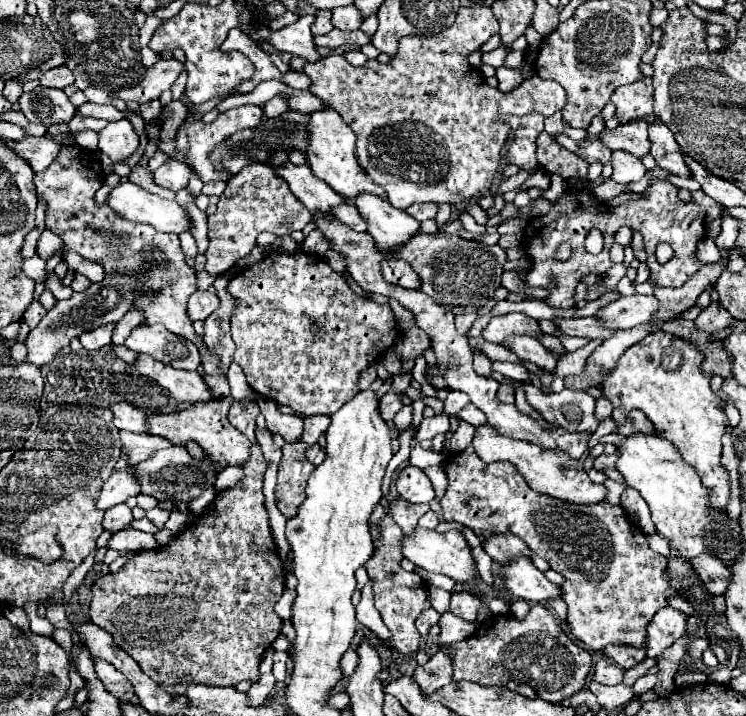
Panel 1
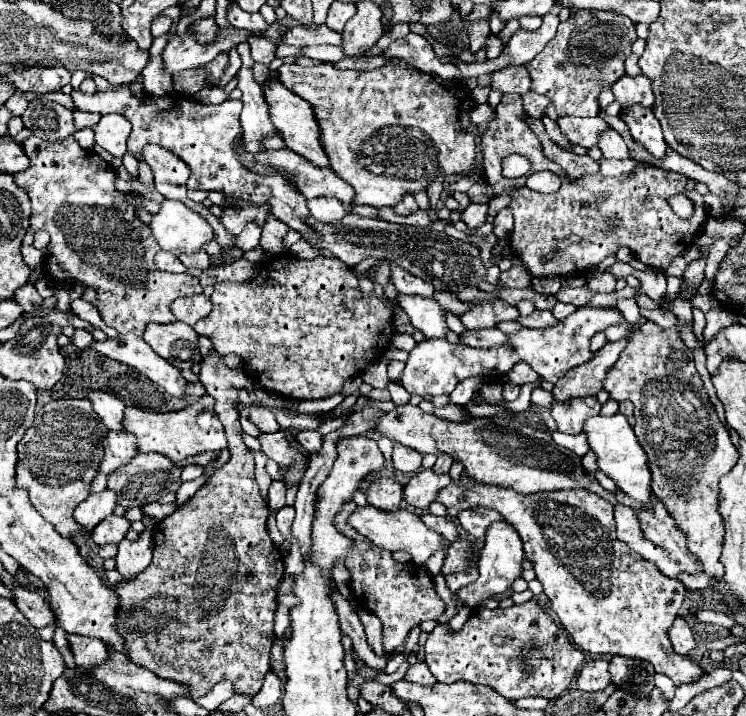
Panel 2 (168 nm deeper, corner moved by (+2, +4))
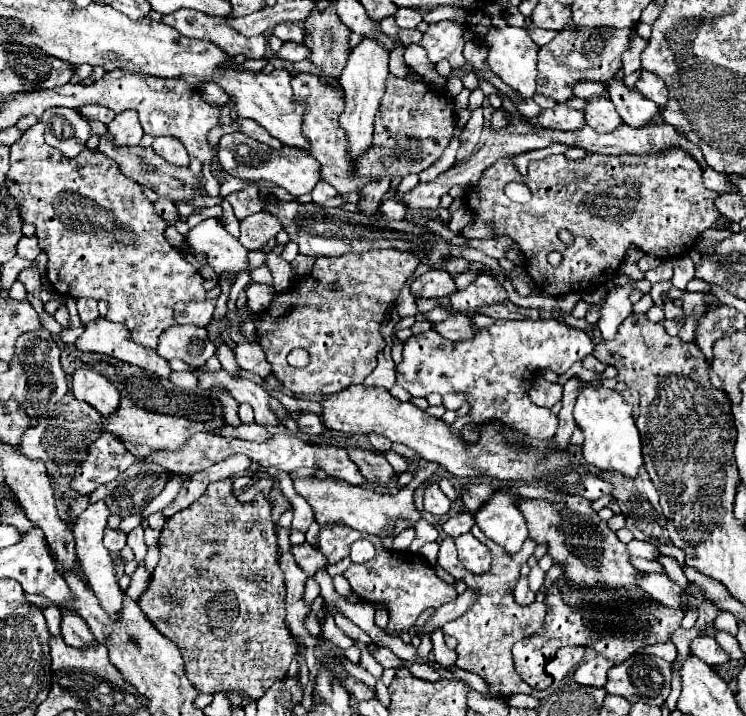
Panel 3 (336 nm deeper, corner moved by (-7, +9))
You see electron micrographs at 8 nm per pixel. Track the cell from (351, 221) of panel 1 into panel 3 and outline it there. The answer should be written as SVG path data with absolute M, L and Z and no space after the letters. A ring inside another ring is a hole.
M317 182L317 186L313 188L311 196L313 196L313 202L321 202L321 200L327 200L327 198L333 198L337 194L337 190L333 190L333 186L329 186L327 182Z

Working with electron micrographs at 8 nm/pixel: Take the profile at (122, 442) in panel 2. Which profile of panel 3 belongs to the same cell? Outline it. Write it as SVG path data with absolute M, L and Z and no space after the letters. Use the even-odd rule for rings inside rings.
M103 432L89 448L85 460L71 476L71 488L81 496L95 492L97 486L117 478L135 456L121 446L121 440L109 432Z

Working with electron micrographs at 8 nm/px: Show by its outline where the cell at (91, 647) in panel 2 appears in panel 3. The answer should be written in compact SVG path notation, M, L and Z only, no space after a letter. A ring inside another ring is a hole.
M61 610L61 636L71 646L85 646L95 642L87 622L75 610Z

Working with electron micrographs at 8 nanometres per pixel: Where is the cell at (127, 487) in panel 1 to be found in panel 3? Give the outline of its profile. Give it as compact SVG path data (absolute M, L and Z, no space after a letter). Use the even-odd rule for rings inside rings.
M105 502L91 504L77 518L77 524L73 528L73 534L75 534L75 540L77 540L79 564L85 570L85 576L87 576L87 582L89 582L91 590L99 598L99 604L109 614L109 618L119 620L119 614L123 610L123 590L119 588L119 582L117 582L117 576L115 576L115 564L113 564L111 556L109 556L109 550L103 546L103 530L107 526L107 518L109 518L109 510L107 510Z

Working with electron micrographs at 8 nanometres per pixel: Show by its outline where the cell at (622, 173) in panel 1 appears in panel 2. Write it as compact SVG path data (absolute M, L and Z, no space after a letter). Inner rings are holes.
M608 129L602 133L598 147L604 153L604 159L628 159L628 147L624 139L618 135L618 131Z

